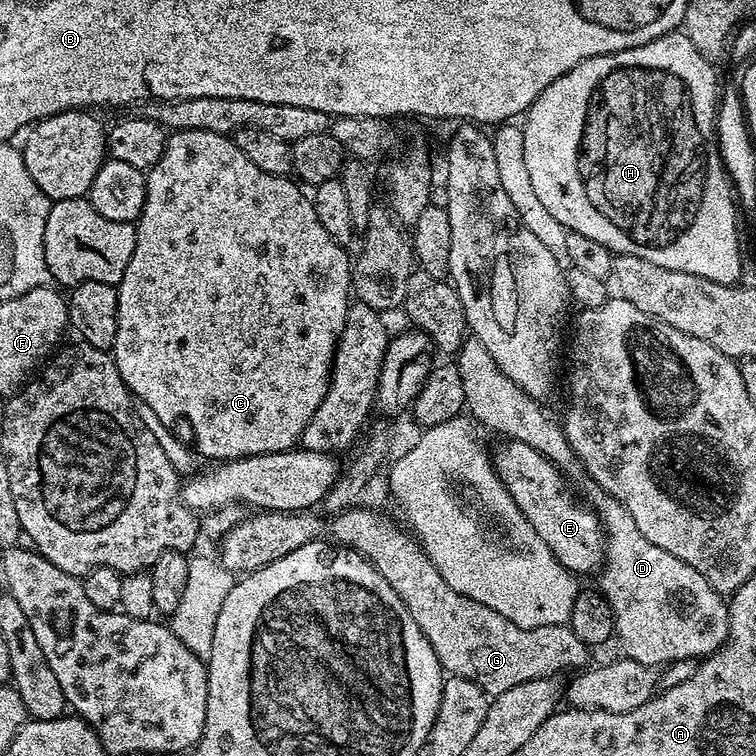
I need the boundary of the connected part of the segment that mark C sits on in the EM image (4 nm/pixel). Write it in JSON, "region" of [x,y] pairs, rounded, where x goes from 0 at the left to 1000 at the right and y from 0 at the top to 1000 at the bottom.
{"region":[[[278,172],[228,175],[217,187],[212,213],[194,224],[193,231],[193,267],[184,291],[179,292],[177,336],[172,336],[172,352],[167,352],[167,362],[161,362],[153,384],[156,442],[146,464],[153,475],[156,495],[161,495],[161,505],[180,529],[190,529],[193,537],[209,548],[216,561],[228,563],[234,556],[249,558],[255,566],[253,586],[275,611],[380,598],[393,591],[410,553],[415,553],[415,542],[426,537],[426,526],[431,526],[439,499],[444,450],[458,426],[466,386],[468,349],[464,343],[460,345],[462,329],[431,310],[426,294],[421,294],[421,283],[415,283],[411,263],[390,237],[341,225],[341,220],[336,220],[336,214],[315,198],[311,184],[294,177],[283,177]]]}

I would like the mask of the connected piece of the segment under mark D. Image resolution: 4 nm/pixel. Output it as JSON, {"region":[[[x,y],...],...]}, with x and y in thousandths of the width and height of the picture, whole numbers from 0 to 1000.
{"region":[[[787,643],[779,644],[776,665],[782,668],[790,683],[794,684],[794,696],[799,701],[799,745],[792,753],[794,772],[791,782],[802,791],[802,796],[807,796],[807,807],[812,807],[812,823],[815,824],[813,845],[820,845],[820,857],[827,869],[839,876],[849,876],[856,884],[872,885],[880,878],[890,878],[894,873],[905,870],[918,870],[926,873],[935,870],[947,862],[958,852],[958,845],[963,837],[963,794],[954,784],[944,780],[944,775],[939,775],[939,770],[934,765],[929,765],[929,759],[923,759],[923,754],[918,754],[918,749],[907,749],[907,743],[902,743],[902,738],[892,738],[892,733],[885,733],[882,728],[876,728],[876,722],[865,722],[865,717],[858,717],[849,706],[849,701],[844,701],[844,696],[839,696],[839,685],[833,685],[833,680],[820,664],[817,664],[806,651],[798,651]]]}

